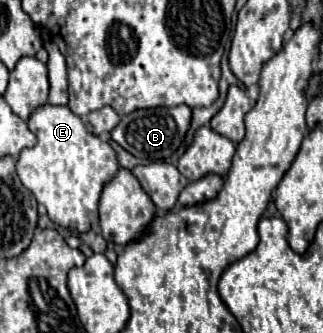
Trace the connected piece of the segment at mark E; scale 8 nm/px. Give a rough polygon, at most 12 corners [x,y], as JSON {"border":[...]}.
{"border":[[68,106],[28,118],[16,170],[52,222],[78,234],[118,172]]}

